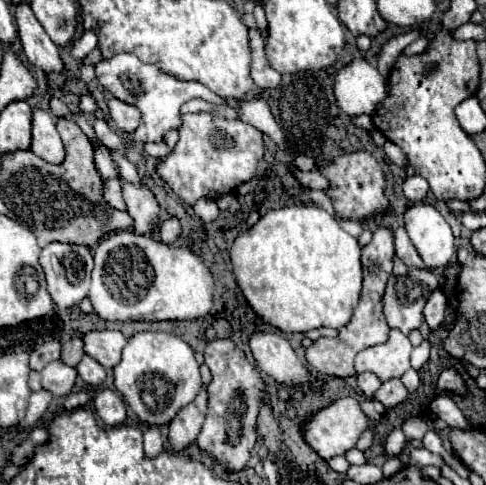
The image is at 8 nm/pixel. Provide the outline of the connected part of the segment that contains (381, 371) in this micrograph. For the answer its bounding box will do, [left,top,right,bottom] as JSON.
[355,329,413,381]

